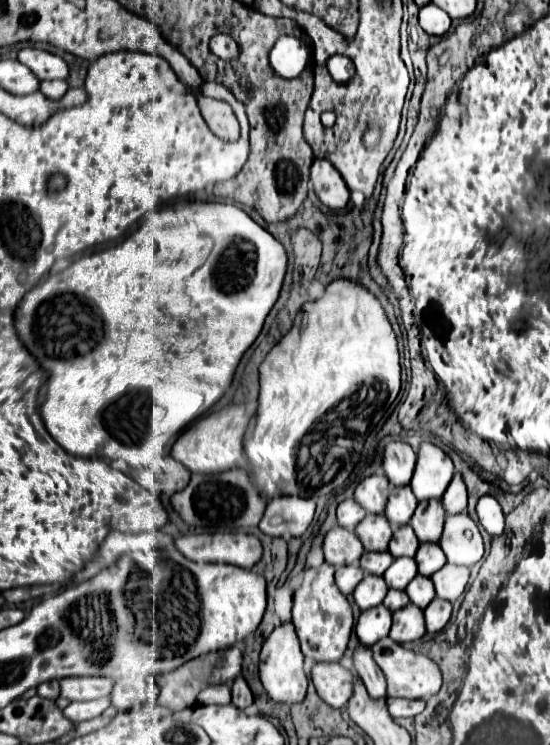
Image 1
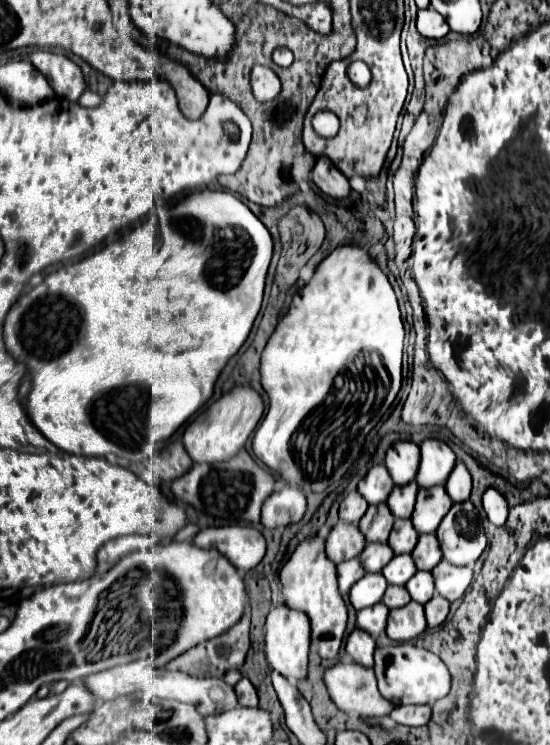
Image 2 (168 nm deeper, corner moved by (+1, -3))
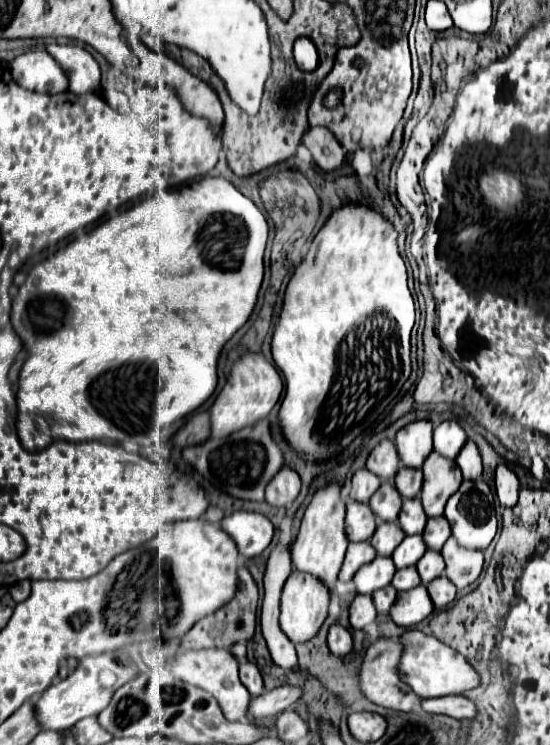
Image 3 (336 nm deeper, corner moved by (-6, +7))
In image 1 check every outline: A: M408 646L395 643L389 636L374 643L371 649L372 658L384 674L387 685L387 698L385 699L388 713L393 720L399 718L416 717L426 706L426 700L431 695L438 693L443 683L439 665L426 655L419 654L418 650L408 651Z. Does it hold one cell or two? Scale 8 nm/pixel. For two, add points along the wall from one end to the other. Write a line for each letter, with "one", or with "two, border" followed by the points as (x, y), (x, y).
A: two, border (387, 697), (420, 698), (425, 702)

